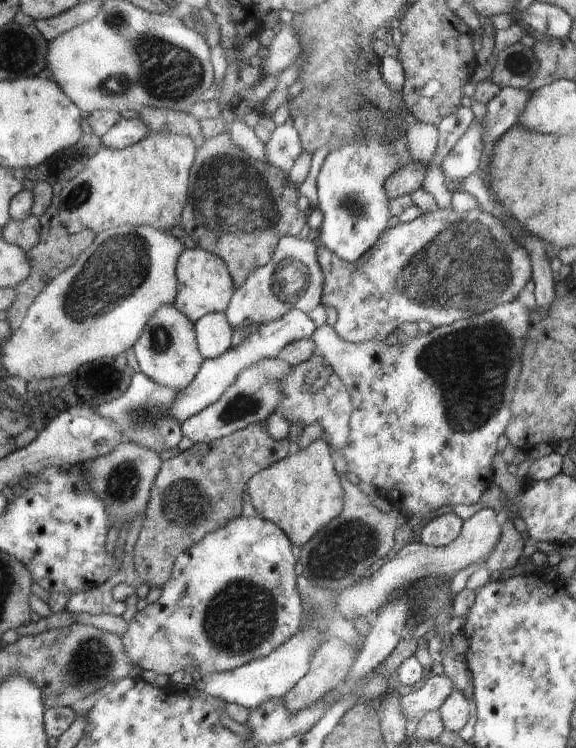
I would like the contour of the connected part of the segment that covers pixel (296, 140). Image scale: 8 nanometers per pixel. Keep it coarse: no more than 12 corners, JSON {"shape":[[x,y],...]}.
{"shape":[[297,125],[276,127],[267,162],[286,173],[303,150]]}

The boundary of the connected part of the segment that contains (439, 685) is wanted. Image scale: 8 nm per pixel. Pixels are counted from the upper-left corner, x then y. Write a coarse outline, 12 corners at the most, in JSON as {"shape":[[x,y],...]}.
{"shape":[[445,674],[430,675],[401,697],[406,720],[438,711],[453,690]]}

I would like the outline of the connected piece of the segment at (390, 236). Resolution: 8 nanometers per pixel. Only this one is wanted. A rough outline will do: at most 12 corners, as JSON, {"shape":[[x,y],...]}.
{"shape":[[480,209],[422,213],[360,264],[317,243],[342,340],[518,298],[529,250]]}

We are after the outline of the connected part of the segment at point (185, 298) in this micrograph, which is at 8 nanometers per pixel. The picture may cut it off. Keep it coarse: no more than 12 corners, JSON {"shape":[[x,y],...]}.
{"shape":[[196,246],[177,260],[174,304],[194,323],[224,313],[232,274]]}

